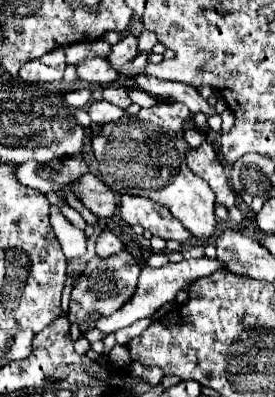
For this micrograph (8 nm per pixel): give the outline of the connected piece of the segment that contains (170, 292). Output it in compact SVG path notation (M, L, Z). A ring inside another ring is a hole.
M200 258L200 260L182 260L178 264L166 264L162 268L152 268L152 266L144 266L138 278L138 288L136 294L132 296L132 300L128 300L128 304L124 304L124 308L120 308L118 312L114 312L112 316L100 316L96 320L96 328L102 330L104 334L112 334L120 328L126 328L130 324L134 324L140 318L148 318L154 312L158 312L162 306L172 304L176 300L176 294L180 290L184 290L184 284L192 284L194 280L202 278L202 276L210 276L216 270L222 270L224 264L220 264L220 260L216 258Z

